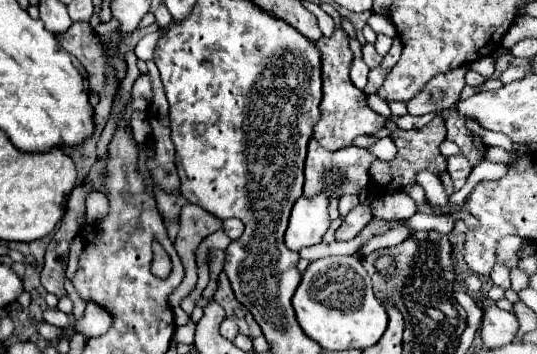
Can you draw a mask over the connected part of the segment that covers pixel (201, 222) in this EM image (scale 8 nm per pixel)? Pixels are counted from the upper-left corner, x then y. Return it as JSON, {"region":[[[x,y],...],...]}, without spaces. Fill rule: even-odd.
{"region":[[[185,204],[181,208],[179,224],[181,224],[181,230],[179,230],[177,240],[175,240],[175,250],[179,252],[181,262],[185,266],[185,278],[179,284],[179,288],[169,296],[169,304],[173,308],[177,308],[181,304],[181,300],[197,284],[197,264],[195,264],[195,250],[197,250],[197,246],[209,234],[213,234],[213,232],[223,228],[223,222],[219,218],[215,218],[213,214],[205,212],[199,206],[193,206],[193,204]]]}

